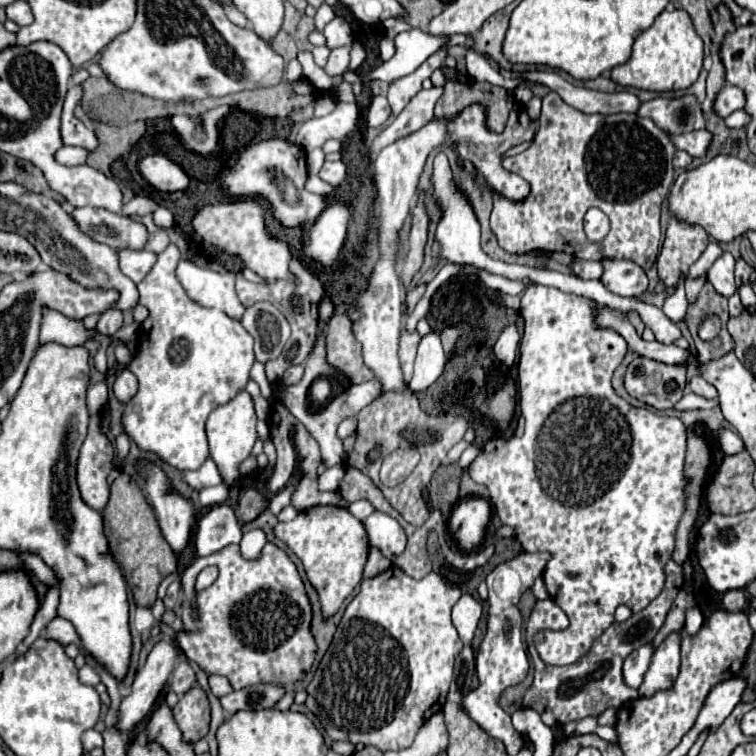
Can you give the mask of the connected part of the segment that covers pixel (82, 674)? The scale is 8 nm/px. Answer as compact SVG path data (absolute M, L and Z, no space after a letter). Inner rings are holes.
M88 663L78 671L78 677L80 677L80 681L82 681L84 685L92 685L92 687L96 687L96 685L100 683L100 675L98 675L96 669L94 669L92 665L88 665Z

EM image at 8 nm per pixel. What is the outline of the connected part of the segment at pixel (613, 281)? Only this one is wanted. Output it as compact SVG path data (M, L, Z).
M606 259L602 261L602 265L604 265L602 283L612 293L624 297L638 297L648 289L648 277L634 261Z

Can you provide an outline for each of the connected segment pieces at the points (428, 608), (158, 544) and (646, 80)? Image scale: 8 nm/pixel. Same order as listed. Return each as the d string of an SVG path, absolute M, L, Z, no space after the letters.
M392 565L372 579L362 579L358 595L348 603L332 645L306 689L306 707L320 719L334 741L364 743L380 751L398 751L412 745L418 727L426 721L426 711L430 717L440 711L446 701L454 659L463 648L450 621L450 609L461 595L459 587L446 585L442 576L434 571L416 581Z
M124 471L110 487L110 501L104 511L104 533L110 543L112 555L126 571L126 581L132 587L136 605L152 607L156 601L156 591L160 581L168 573L176 571L178 559L158 527L158 519L154 515L152 505L146 501L136 481L132 481L130 475Z
M684 9L662 11L650 29L642 31L632 47L632 55L624 65L610 71L610 79L624 87L638 87L648 91L688 89L700 75L704 59L702 39L694 31L692 19Z

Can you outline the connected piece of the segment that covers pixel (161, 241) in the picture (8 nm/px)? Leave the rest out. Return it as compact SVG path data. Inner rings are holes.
M158 231L156 235L152 235L152 239L150 239L150 243L146 245L146 249L152 251L152 253L162 253L168 245L170 245L168 235L166 235L164 231Z

